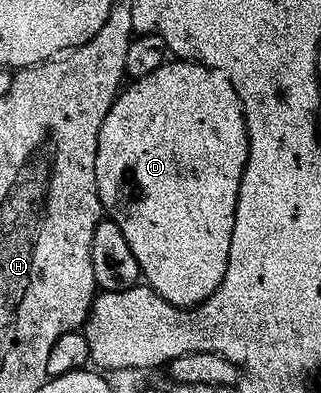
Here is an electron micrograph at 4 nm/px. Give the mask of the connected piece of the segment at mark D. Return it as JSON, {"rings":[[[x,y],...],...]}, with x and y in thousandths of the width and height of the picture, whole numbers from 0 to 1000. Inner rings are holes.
{"rings":[[[592,158],[508,163],[502,178],[464,188],[464,198],[399,211],[374,232],[355,270],[340,280],[340,300],[327,300],[327,321],[315,321],[315,351],[302,382],[302,473],[321,537],[364,575],[377,575],[377,595],[389,595],[389,616],[402,616],[402,636],[414,636],[414,656],[427,656],[433,690],[455,730],[474,733],[502,758],[514,758],[514,768],[555,784],[614,784],[688,728],[701,707],[701,687],[713,687],[713,636],[726,626],[726,575],[738,545],[738,514],[751,494],[751,453],[776,412],[779,369],[757,257],[738,229],[698,183],[670,183],[632,163]]]}

